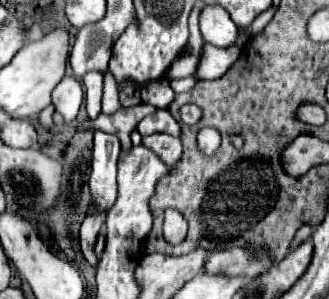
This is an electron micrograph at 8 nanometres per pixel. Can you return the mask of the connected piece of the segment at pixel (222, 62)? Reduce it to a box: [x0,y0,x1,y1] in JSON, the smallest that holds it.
[198,43,240,79]

